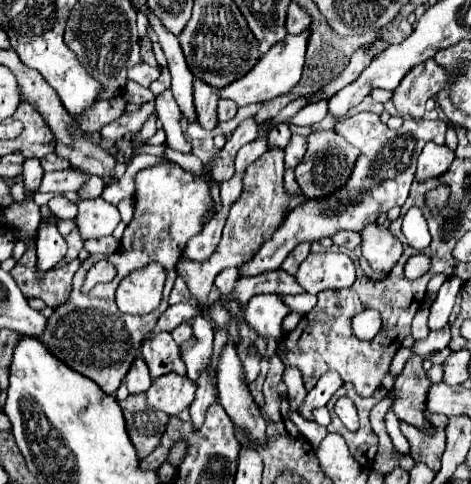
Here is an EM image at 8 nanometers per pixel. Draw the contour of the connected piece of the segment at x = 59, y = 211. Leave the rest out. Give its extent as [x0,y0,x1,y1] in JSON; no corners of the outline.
[48,196,78,220]

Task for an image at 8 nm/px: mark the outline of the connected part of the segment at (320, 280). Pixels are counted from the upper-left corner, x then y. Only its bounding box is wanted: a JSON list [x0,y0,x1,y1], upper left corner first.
[294,252,356,294]

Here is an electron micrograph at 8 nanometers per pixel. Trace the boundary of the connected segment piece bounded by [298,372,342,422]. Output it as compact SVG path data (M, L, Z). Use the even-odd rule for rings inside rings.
M326 372L320 376L318 384L306 394L302 406L298 408L300 416L308 422L314 422L314 410L316 408L322 408L328 404L328 400L334 396L334 392L342 386L342 378L336 374L336 372Z

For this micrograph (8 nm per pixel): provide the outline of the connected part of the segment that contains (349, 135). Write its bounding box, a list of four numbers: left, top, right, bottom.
[240,112,446,278]

